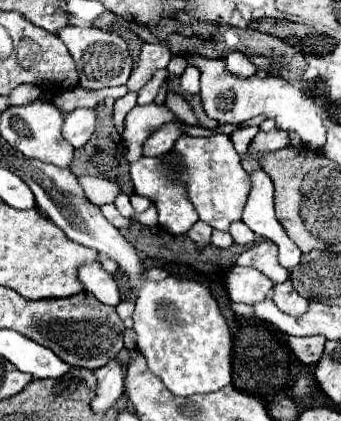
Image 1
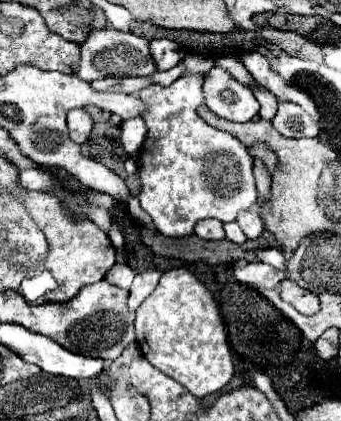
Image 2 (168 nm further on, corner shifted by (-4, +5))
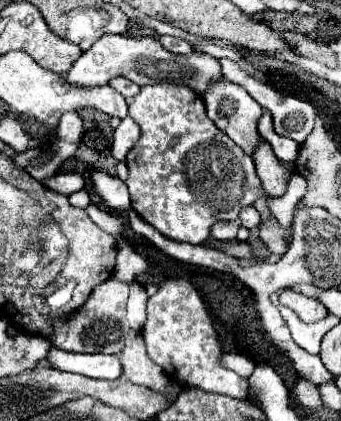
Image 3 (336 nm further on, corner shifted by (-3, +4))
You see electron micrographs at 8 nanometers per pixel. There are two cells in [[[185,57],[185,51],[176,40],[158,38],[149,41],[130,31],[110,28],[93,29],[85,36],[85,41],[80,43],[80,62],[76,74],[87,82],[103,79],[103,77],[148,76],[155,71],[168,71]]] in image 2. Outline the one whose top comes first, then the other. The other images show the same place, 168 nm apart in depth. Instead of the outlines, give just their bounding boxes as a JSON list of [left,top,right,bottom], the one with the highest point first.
[[78,28,156,82],[148,38,186,72]]

